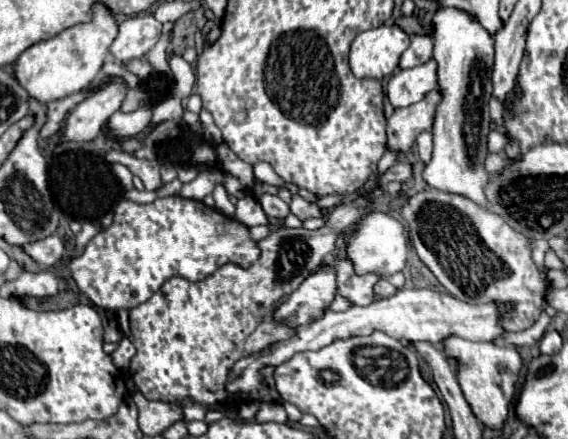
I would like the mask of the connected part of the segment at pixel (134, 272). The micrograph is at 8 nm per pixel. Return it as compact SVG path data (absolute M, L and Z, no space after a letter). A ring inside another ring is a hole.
M179 195L171 197L157 197L153 203L137 205L133 201L121 201L115 211L113 223L99 231L85 251L79 257L69 261L71 275L77 287L97 305L103 309L133 309L145 303L159 287L171 277L183 277L187 281L199 283L213 275L225 263L235 263L243 269L253 265L259 259L261 251L257 243L249 235L249 227L235 221L233 217L223 215L217 209L207 207L203 201L185 199Z

